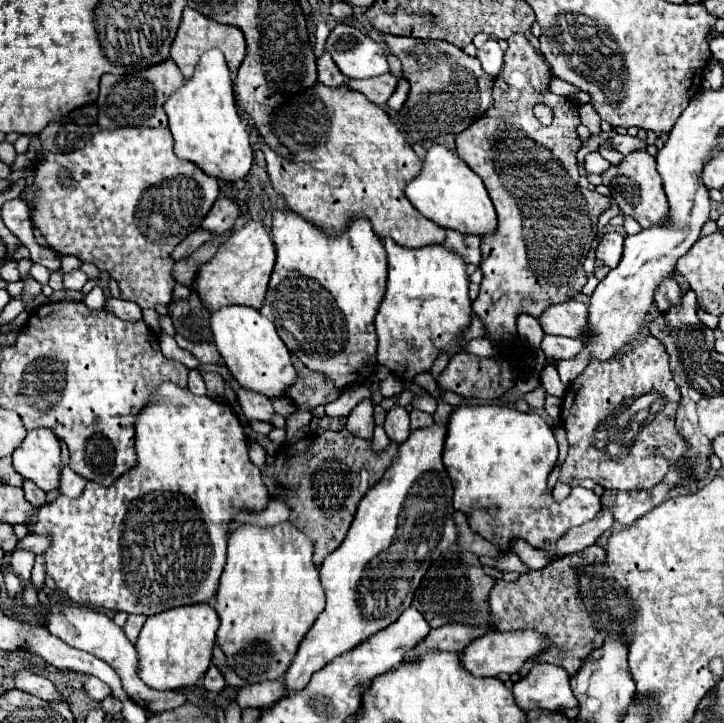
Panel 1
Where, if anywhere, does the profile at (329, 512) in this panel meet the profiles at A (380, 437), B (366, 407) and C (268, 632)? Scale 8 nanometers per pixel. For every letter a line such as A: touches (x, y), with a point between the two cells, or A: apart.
A: touches (379, 450)
B: touches (356, 435)
C: touches (311, 541)

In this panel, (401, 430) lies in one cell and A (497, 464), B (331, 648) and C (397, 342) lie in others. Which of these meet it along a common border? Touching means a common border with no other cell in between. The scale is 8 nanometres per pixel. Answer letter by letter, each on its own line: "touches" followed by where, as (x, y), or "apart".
A: apart
B: touches (407, 438)
C: apart

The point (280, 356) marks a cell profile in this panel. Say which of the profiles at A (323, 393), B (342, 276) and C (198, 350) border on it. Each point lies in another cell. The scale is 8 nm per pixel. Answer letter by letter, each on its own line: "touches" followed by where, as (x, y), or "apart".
A: touches (295, 373)
B: touches (276, 330)
C: touches (216, 348)

